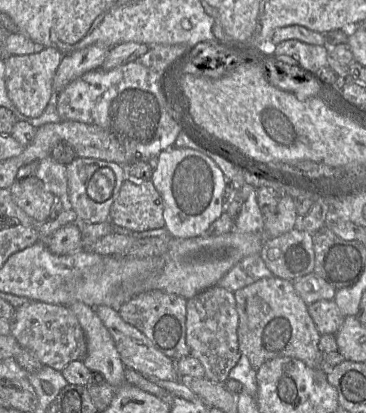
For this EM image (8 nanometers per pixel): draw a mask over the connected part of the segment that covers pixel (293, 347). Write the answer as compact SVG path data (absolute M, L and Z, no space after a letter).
M263 278L235 291L234 297L239 316L237 335L240 352L248 358L254 370L279 357L296 358L310 368L319 368L321 335L308 312L308 305L297 294L292 281Z

